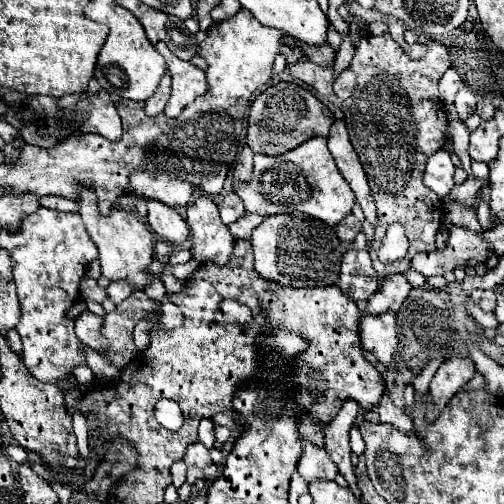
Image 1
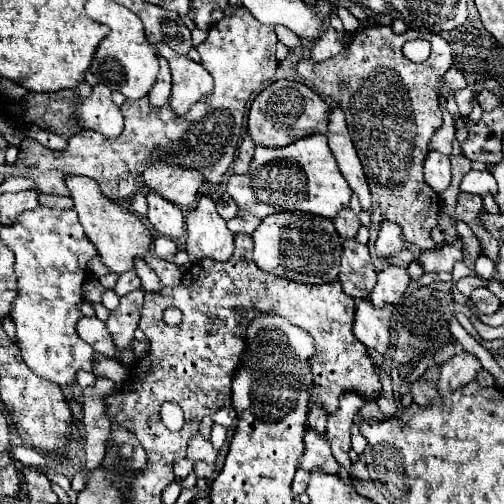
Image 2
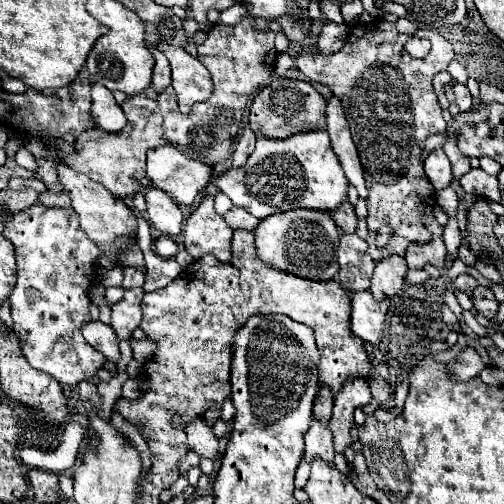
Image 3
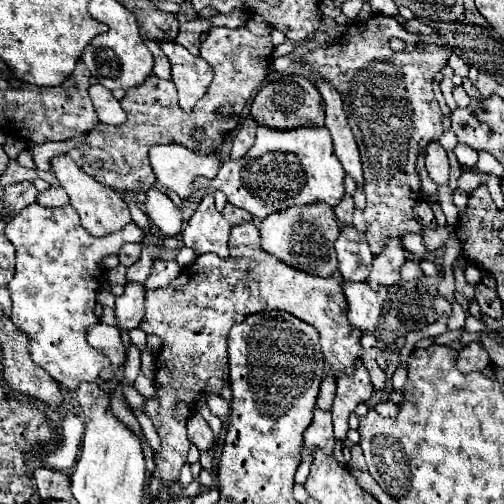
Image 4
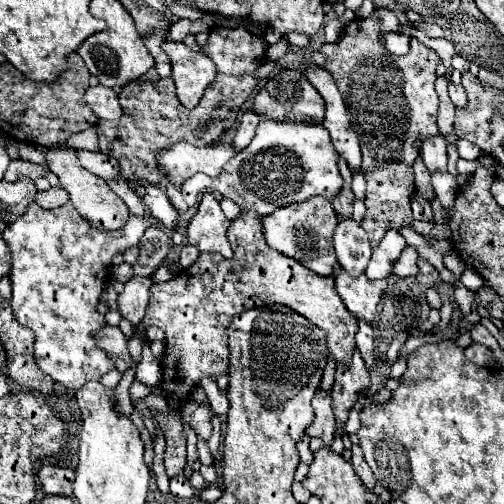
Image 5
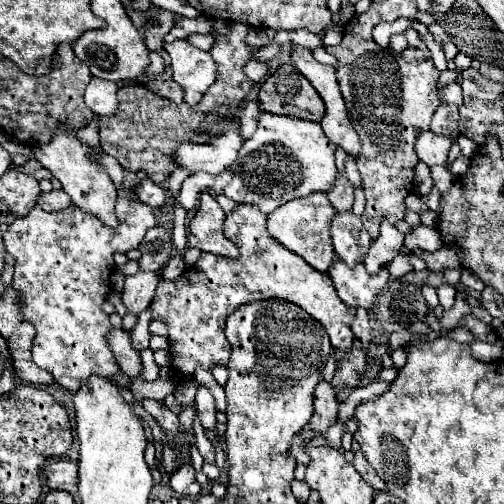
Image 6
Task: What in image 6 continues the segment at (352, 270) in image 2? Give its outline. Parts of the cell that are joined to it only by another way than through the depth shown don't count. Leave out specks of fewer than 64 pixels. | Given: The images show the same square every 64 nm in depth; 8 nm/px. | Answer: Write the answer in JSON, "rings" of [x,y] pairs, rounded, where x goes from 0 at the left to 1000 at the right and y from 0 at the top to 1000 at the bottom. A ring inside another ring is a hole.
{"rings":[[[694,417],[671,421],[659,433],[655,460],[659,460],[659,480],[671,512],[679,512],[690,528],[702,528],[706,520],[722,516],[722,504],[730,500],[738,472],[722,456],[714,429],[706,429]]]}

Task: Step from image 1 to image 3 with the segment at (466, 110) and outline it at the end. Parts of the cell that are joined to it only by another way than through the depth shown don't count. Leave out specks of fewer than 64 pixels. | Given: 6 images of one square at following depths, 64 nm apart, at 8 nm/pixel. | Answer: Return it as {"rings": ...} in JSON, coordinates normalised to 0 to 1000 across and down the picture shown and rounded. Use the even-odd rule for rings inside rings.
{"rings":[[[901,167],[901,190],[905,190],[905,206],[909,206],[909,214],[917,222],[933,218],[937,190],[933,190],[933,183],[929,183],[929,175],[921,167]]]}

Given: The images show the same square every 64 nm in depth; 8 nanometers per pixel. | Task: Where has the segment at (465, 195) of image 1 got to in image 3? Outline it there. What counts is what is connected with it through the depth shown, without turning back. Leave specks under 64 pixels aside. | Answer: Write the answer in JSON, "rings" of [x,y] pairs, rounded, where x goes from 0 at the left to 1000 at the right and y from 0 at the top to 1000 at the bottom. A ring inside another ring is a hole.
{"rings":[[[933,337],[913,353],[913,365],[921,381],[940,389],[968,389],[980,401],[992,401],[992,377],[988,377],[988,355],[980,347],[964,345],[960,337]]]}

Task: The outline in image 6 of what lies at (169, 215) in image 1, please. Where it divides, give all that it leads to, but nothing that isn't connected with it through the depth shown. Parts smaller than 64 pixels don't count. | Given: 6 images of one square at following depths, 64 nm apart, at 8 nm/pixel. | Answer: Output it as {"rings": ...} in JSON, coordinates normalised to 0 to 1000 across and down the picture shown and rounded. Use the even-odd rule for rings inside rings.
{"rings":[[[278,357],[278,361],[270,361],[262,369],[262,381],[274,389],[274,397],[282,405],[294,405],[302,413],[321,413],[325,401],[329,401],[325,377],[313,365],[306,365],[302,357]]]}

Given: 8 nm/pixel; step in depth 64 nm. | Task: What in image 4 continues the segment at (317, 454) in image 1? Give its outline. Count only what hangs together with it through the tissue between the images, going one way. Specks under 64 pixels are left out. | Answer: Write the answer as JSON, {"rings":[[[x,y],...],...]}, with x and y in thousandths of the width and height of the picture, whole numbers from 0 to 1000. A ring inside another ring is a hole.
{"rings":[[[623,813],[623,833],[603,857],[603,885],[611,889],[607,901],[619,901],[627,889],[659,901],[663,893],[663,861],[659,861],[659,825],[651,813]]]}

